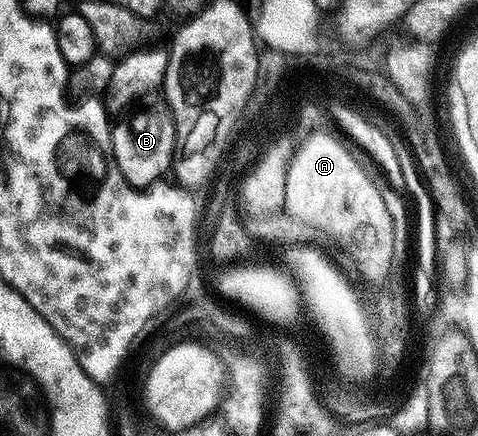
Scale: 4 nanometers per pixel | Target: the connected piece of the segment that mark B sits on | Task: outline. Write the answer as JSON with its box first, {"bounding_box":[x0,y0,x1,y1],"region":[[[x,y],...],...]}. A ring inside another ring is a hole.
{"bounding_box":[111,106,177,189],"region":[[[166,106],[151,107],[148,111],[139,111],[128,123],[115,123],[111,128],[111,152],[125,177],[133,187],[140,189],[150,187],[151,184],[160,182],[163,174],[170,172],[173,167],[173,160],[177,154],[175,141],[175,122],[171,120],[171,112]]]}

